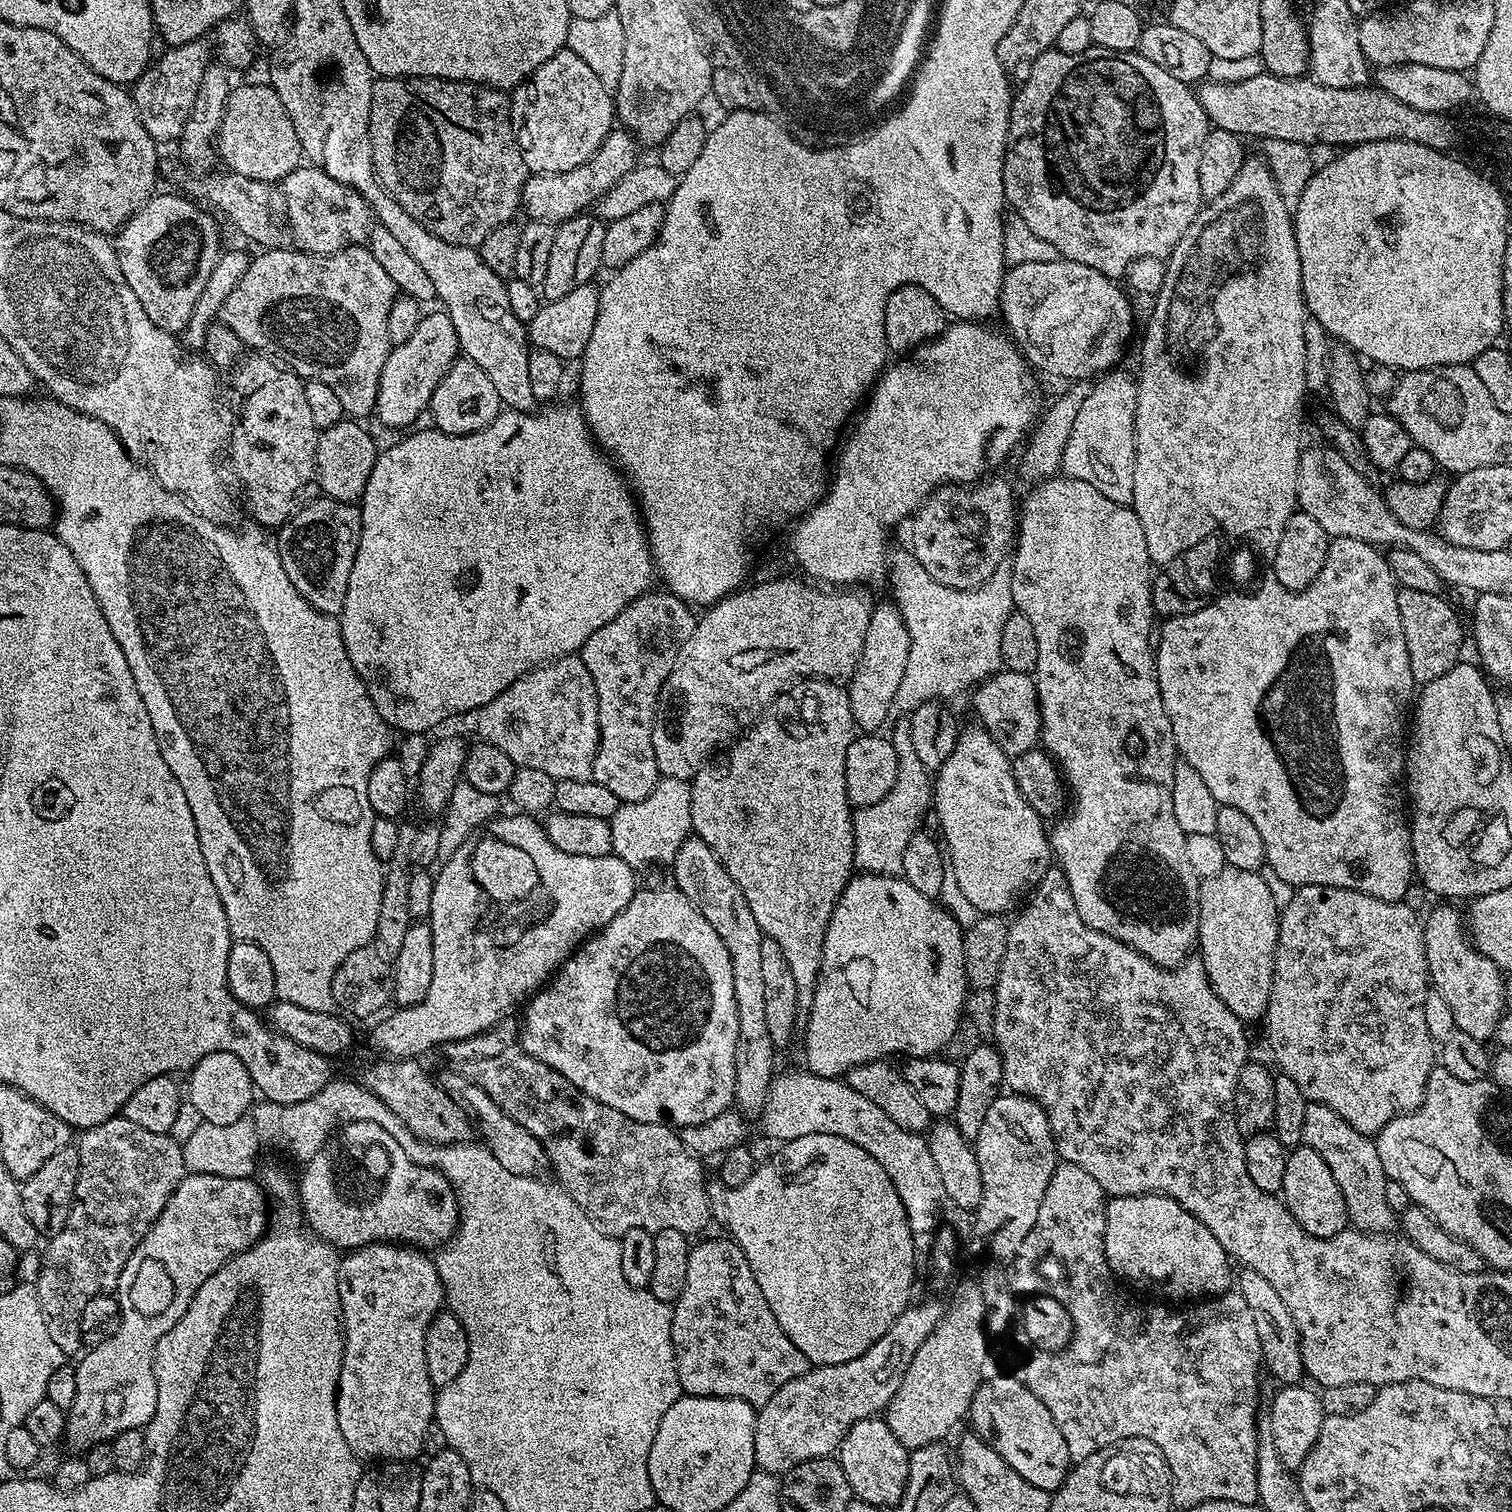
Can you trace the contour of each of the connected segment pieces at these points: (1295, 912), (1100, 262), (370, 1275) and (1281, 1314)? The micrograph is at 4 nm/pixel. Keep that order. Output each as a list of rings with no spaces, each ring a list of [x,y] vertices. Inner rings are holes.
[[[1301,884],[1293,891],[1290,902],[1279,913],[1276,957],[1273,960],[1273,980],[1270,986],[1269,1004],[1262,1017],[1262,1024],[1268,1027],[1268,1048],[1276,1059],[1275,1067],[1283,1075],[1294,1078],[1298,1090],[1311,1103],[1330,1106],[1330,1110],[1342,1114],[1354,1130],[1375,1137],[1396,1116],[1412,1112],[1424,1100],[1426,1082],[1433,1068],[1438,1064],[1438,1048],[1430,1038],[1422,1006],[1426,1006],[1426,994],[1430,990],[1424,926],[1421,917],[1410,906],[1398,900],[1379,900],[1365,892],[1355,892],[1338,886]]]
[[[1093,46],[1082,50],[1082,54],[1044,50],[1037,56],[1040,57],[1032,60],[1030,78],[1026,78],[1026,82],[1015,89],[1010,106],[1008,141],[1002,166],[1005,205],[1017,212],[1022,222],[1026,222],[1026,226],[1038,234],[1038,238],[1050,242],[1057,257],[1082,262],[1082,266],[1090,266],[1090,270],[1098,270],[1113,278],[1123,277],[1128,267],[1138,262],[1138,258],[1164,260],[1171,256],[1182,234],[1186,234],[1202,207],[1198,162],[1202,158],[1202,146],[1208,137],[1210,125],[1206,110],[1202,110],[1200,105],[1199,95],[1189,85],[1178,82],[1174,74],[1166,74],[1162,66],[1154,66],[1154,62],[1142,58],[1139,51],[1115,52]]]
[[[395,1242],[387,1244],[367,1244],[361,1248],[353,1248],[340,1261],[338,1270],[338,1294],[340,1295],[340,1314],[342,1317],[342,1331],[344,1334],[344,1357],[340,1363],[340,1381],[336,1384],[336,1409],[338,1410],[338,1430],[342,1430],[342,1438],[346,1438],[346,1446],[350,1446],[352,1453],[361,1461],[387,1462],[398,1460],[401,1462],[415,1461],[416,1455],[424,1452],[426,1426],[434,1422],[436,1414],[437,1389],[433,1387],[427,1373],[426,1334],[428,1324],[445,1307],[444,1287],[438,1278],[435,1259],[423,1251],[412,1246],[405,1246]]]
[[[1244,1268],[1238,1276],[1238,1291],[1242,1298],[1250,1305],[1254,1313],[1254,1323],[1258,1325],[1258,1342],[1260,1343],[1260,1355],[1265,1369],[1268,1368],[1281,1381],[1281,1385],[1298,1384],[1305,1379],[1303,1346],[1300,1344],[1300,1331],[1290,1314],[1286,1310],[1286,1302],[1274,1291],[1274,1286],[1258,1274],[1258,1270]]]

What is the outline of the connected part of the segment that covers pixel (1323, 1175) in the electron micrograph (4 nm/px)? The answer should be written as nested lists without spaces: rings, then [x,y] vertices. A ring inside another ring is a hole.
[[[1301,1146],[1289,1151],[1280,1192],[1290,1214],[1294,1214],[1298,1226],[1302,1226],[1306,1234],[1314,1234],[1314,1238],[1330,1238],[1349,1227],[1346,1198],[1342,1198],[1342,1190],[1338,1190],[1330,1166],[1326,1166],[1322,1154],[1314,1149]]]

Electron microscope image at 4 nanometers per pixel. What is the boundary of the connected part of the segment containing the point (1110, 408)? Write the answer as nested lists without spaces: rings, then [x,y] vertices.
[[[1120,370],[1101,375],[1092,384],[1089,396],[1079,407],[1078,418],[1066,442],[1063,475],[1090,482],[1106,498],[1131,505],[1134,494],[1136,461],[1136,380],[1123,376]]]

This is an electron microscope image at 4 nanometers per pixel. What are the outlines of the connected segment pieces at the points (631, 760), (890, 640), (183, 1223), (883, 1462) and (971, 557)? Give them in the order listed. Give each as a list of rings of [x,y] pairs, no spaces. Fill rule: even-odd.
[[[649,590],[644,595],[634,598],[634,602],[630,602],[621,610],[614,618],[610,618],[610,622],[606,622],[606,626],[598,626],[598,630],[594,630],[594,634],[590,634],[590,638],[586,638],[586,642],[580,647],[579,658],[586,666],[586,670],[590,670],[590,678],[594,680],[594,690],[598,694],[598,726],[600,727],[600,741],[598,742],[598,750],[594,754],[594,770],[592,771],[592,779],[598,782],[598,786],[606,786],[606,790],[612,793],[623,803],[642,802],[644,798],[662,779],[658,770],[658,762],[654,758],[654,742],[652,741],[652,727],[656,721],[656,705],[660,703],[660,691],[666,682],[666,678],[676,669],[676,662],[680,659],[680,652],[687,645],[692,630],[696,626],[697,617],[692,616],[693,609],[685,604],[683,600],[679,600],[667,590]]]
[[[892,602],[887,604],[877,603],[872,609],[870,626],[866,630],[866,642],[862,646],[862,658],[856,667],[856,673],[850,678],[846,691],[850,698],[850,710],[852,711],[852,723],[857,729],[872,734],[888,720],[888,715],[894,712],[893,700],[901,685],[902,674],[905,673],[907,658],[910,651],[910,635],[907,633],[906,623],[903,622],[902,614]]]
[[[194,1173],[185,1175],[184,1181],[170,1194],[170,1202],[158,1214],[154,1226],[138,1243],[130,1254],[118,1278],[114,1291],[116,1301],[120,1304],[119,1320],[112,1335],[112,1344],[108,1344],[108,1352],[100,1352],[104,1356],[104,1376],[112,1376],[112,1380],[128,1380],[128,1384],[108,1384],[104,1380],[104,1388],[100,1388],[100,1416],[84,1416],[84,1444],[93,1448],[95,1444],[110,1442],[123,1430],[130,1430],[128,1424],[144,1428],[154,1418],[154,1410],[158,1406],[158,1386],[154,1378],[154,1354],[162,1334],[186,1314],[198,1286],[210,1278],[224,1265],[231,1256],[245,1252],[256,1244],[266,1231],[266,1212],[264,1216],[264,1200],[266,1192],[255,1179],[242,1177],[220,1177],[218,1174]]]
[[[873,1418],[854,1422],[838,1449],[842,1474],[846,1474],[846,1482],[850,1482],[853,1497],[862,1502],[870,1502],[882,1510],[895,1509],[906,1490],[908,1453],[909,1449],[904,1448],[898,1438],[894,1438],[887,1419]]]
[[[984,478],[967,486],[944,484],[925,498],[911,517],[912,545],[910,551],[916,556],[930,578],[945,587],[970,590],[982,586],[998,564],[1009,555],[1018,531],[1018,500],[1012,497],[1012,488],[1004,480]]]

